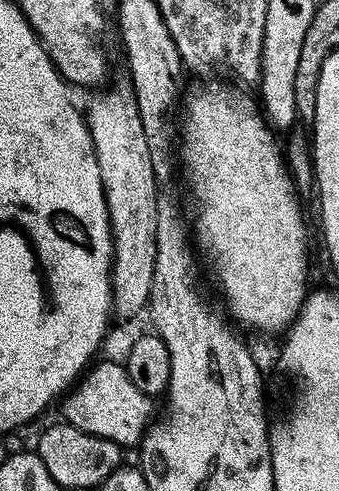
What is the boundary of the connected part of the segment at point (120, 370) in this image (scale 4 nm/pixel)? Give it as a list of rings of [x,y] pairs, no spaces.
[[[97,360],[64,394],[62,398],[63,420],[69,425],[78,427],[78,431],[86,431],[90,435],[110,439],[115,445],[139,446],[145,431],[154,420],[153,398],[138,391],[138,387],[134,387],[127,368],[121,362],[119,365],[116,361],[99,361]]]

